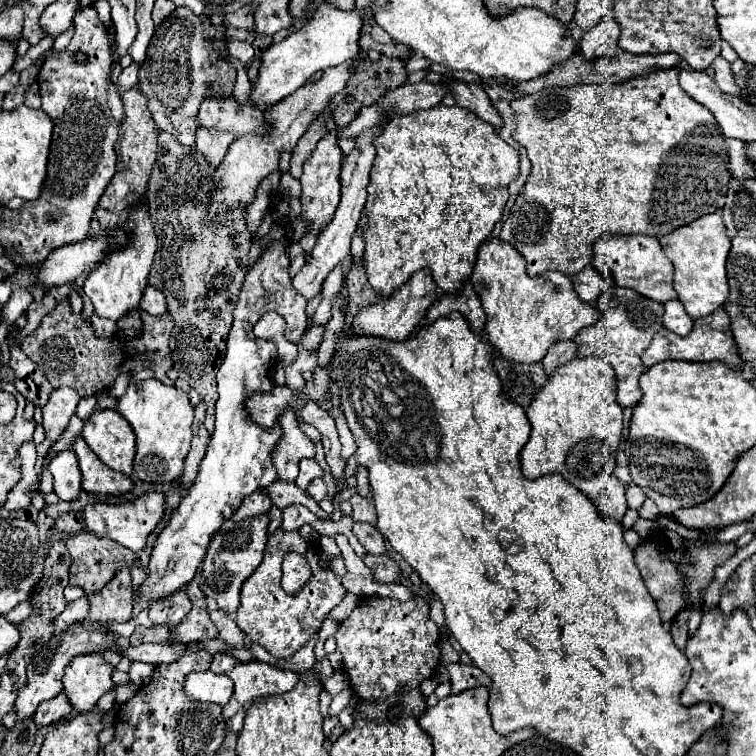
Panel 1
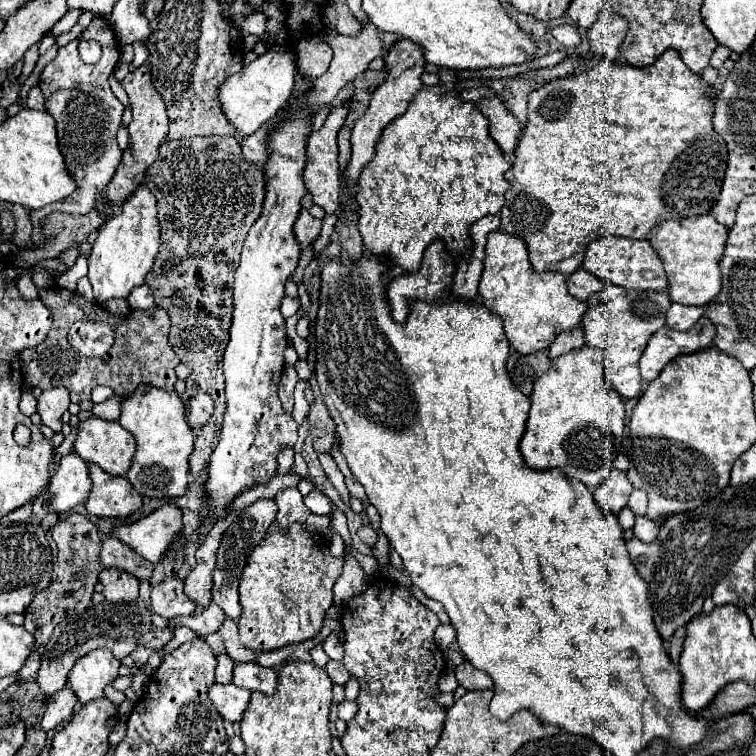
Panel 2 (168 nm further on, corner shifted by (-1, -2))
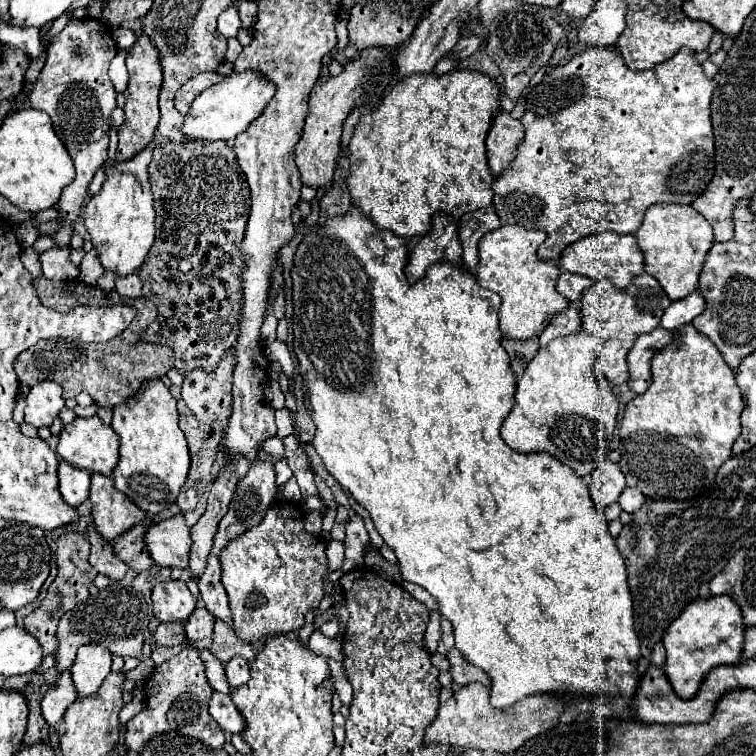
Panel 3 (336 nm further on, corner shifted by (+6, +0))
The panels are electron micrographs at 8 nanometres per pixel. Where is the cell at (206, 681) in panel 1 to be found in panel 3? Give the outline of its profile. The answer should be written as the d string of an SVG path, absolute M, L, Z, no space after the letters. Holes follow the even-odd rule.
M214 691L210 699L210 715L228 733L242 733L244 729L244 717L240 715L238 707L232 703L230 693Z

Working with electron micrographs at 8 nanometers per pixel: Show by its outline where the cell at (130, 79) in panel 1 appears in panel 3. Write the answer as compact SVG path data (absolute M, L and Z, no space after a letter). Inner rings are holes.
M118 27L116 31L114 31L114 41L118 43L118 47L122 47L122 49L130 49L134 43L136 43L136 33L132 31L132 29L126 29L126 27Z

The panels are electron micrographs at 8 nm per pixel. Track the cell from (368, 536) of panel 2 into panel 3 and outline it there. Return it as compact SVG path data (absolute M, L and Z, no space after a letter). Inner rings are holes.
M360 515L350 517L346 523L346 541L344 541L344 547L346 547L346 559L342 563L344 573L364 567L364 549L368 543L370 543L370 537L362 517Z

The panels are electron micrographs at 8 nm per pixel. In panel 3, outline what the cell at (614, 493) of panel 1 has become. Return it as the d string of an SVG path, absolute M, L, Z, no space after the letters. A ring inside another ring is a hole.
M610 459L600 461L600 465L592 471L592 481L590 481L590 495L594 499L596 509L604 511L608 505L616 503L620 493L624 491L624 473L616 463Z

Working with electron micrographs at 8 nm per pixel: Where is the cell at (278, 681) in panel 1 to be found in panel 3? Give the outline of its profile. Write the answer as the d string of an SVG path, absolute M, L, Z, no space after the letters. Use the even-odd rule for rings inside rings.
M234 657L230 659L226 665L226 677L228 677L228 683L230 687L240 687L244 683L250 681L250 663L242 657Z

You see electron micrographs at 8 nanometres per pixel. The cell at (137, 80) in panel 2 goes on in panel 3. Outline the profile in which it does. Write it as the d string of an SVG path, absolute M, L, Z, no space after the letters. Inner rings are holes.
M140 35L136 45L130 49L128 57L126 57L126 67L128 67L128 87L124 91L126 95L126 105L124 105L124 113L126 119L122 123L122 127L118 129L118 151L116 151L116 163L128 161L134 155L138 155L142 149L146 149L146 145L154 139L154 131L160 119L158 113L158 93L160 93L160 85L162 85L162 73L160 73L160 55L156 53L156 49L150 45L148 37Z

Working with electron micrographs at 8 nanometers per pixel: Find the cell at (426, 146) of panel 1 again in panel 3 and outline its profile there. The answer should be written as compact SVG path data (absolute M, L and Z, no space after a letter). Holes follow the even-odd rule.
M450 71L442 77L418 73L392 87L376 111L360 117L350 139L352 175L346 183L352 195L352 207L362 209L376 227L388 229L406 241L426 235L436 213L458 221L466 211L490 207L494 175L488 167L484 139L494 113L500 109L498 95L500 91L494 81L478 71Z

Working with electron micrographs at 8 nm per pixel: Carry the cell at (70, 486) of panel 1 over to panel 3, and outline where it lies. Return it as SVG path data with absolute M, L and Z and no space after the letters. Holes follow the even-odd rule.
M62 459L58 465L58 479L60 479L60 493L68 505L78 507L88 499L90 471L74 467Z

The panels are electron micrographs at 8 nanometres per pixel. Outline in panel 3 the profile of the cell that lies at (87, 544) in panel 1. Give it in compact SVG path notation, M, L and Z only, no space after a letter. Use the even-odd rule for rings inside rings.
M150 521L136 525L132 529L128 529L126 533L122 533L120 537L114 539L114 543L110 543L114 547L114 553L118 559L122 559L130 569L142 573L148 571L154 561L150 559L146 545L144 545L144 531L150 525Z

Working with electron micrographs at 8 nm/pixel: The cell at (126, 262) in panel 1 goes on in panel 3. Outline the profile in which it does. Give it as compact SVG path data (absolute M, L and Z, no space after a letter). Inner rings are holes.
M154 143L124 163L116 163L98 195L84 207L84 225L98 251L104 271L114 271L116 277L128 277L138 271L154 243L154 205L148 181L148 163Z

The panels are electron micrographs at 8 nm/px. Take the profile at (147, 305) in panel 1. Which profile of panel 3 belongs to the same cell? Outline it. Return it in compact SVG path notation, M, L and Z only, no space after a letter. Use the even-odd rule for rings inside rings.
M134 273L132 277L116 277L116 291L124 299L140 299L142 297L142 283L138 275Z

